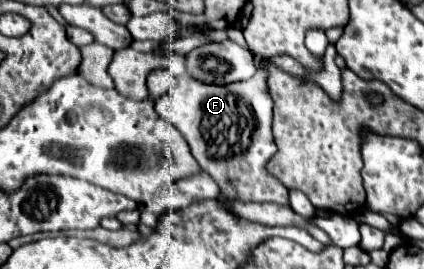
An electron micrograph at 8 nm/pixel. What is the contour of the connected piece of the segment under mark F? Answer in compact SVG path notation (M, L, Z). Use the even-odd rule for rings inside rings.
M129 47L113 55L109 75L117 83L117 91L121 95L141 101L149 95L145 85L149 71L159 67L169 69L175 75L177 85L155 101L155 111L181 131L199 167L215 179L221 193L243 203L289 205L289 191L285 187L277 187L275 179L265 171L267 161L277 153L272 133L273 101L267 89L267 71L257 69L251 79L231 85L207 85L187 73L185 55L173 51L163 55L159 51L139 53Z

